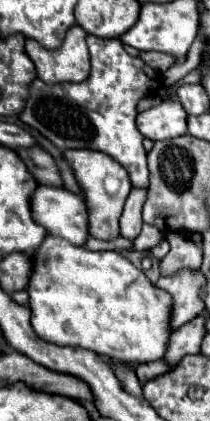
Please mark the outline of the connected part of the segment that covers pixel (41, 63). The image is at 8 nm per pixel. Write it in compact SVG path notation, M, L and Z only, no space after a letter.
M71 26L63 44L57 50L43 48L37 40L27 40L25 50L37 68L37 76L47 84L81 82L89 76L87 32L81 26Z

